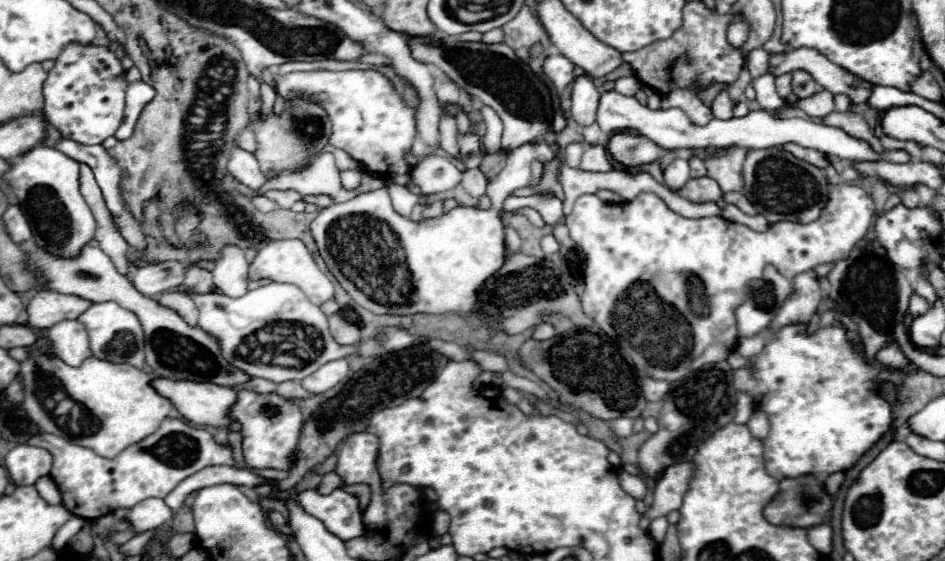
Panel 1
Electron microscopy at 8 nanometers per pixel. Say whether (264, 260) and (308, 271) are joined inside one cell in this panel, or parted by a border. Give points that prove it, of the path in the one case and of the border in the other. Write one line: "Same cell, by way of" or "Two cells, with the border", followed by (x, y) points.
Same cell, by way of (286, 267)

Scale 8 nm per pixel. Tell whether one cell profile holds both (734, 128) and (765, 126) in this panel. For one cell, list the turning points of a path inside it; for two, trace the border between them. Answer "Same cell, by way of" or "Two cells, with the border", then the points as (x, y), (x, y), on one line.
Same cell, by way of (750, 126)

